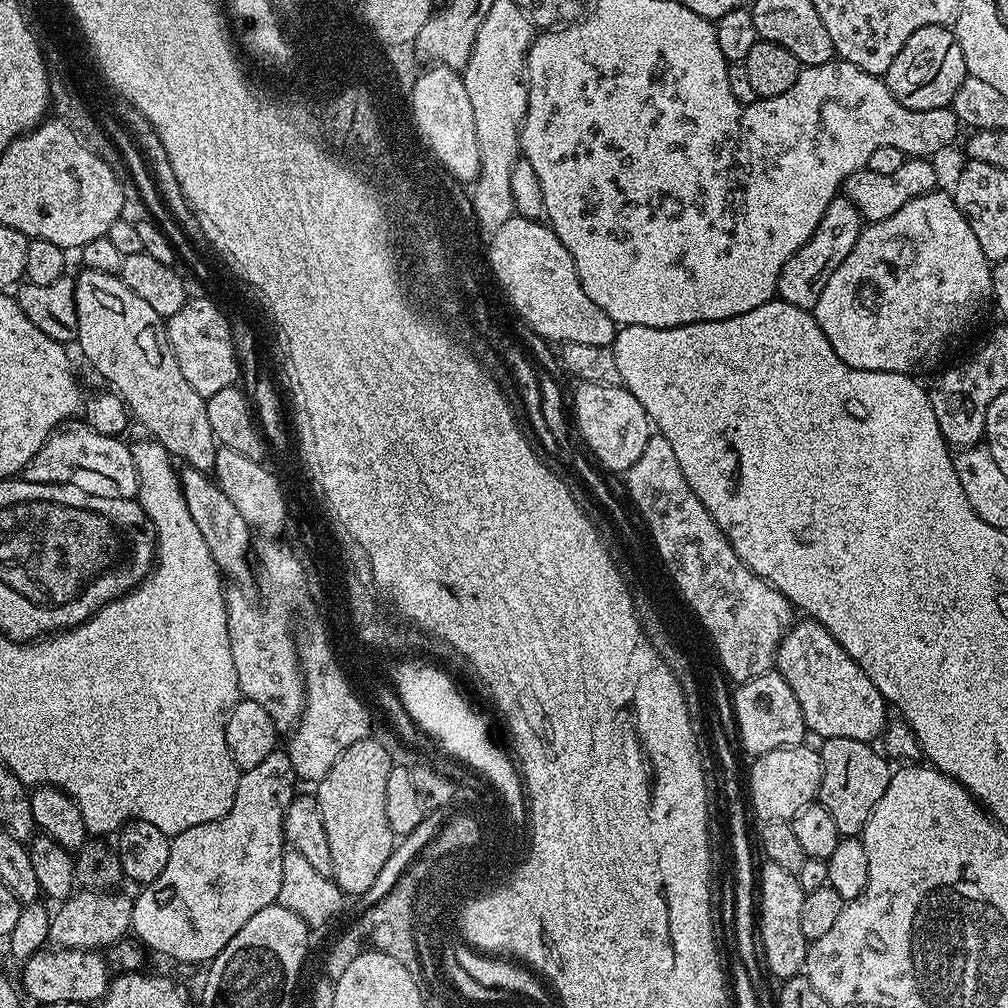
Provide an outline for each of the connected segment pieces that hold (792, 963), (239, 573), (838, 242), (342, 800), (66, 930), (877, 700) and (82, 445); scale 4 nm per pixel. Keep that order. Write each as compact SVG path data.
M765 863L764 869L758 872L758 944L762 949L762 960L767 971L777 976L777 981L783 982L792 976L801 975L804 967L804 959L808 953L809 941L802 934L800 915L802 914L802 902L806 893L802 886L798 886L795 872L782 870L782 866Z
M181 467L178 472L180 489L186 498L186 510L190 510L190 518L198 525L210 554L217 568L225 577L232 580L244 580L248 576L248 560L254 548L253 529L249 528L246 519L239 514L237 507L226 498L215 479L207 472L199 472L197 468Z
M837 194L830 206L826 206L826 214L822 214L822 222L816 227L816 233L788 259L786 266L782 266L776 287L779 299L790 302L790 306L815 309L822 290L826 290L830 274L834 274L834 270L842 266L846 254L854 250L854 242L858 242L861 231L860 211L844 195Z
M373 738L354 742L315 785L314 795L322 810L326 842L330 842L331 877L349 897L363 895L390 858L398 840L386 812L387 778L394 765L388 752Z
M76 890L59 905L51 917L48 939L61 948L104 950L120 943L129 935L134 924L134 900L116 894L97 894L92 890Z
M811 618L800 619L781 637L774 668L782 678L786 678L786 686L790 686L794 698L798 698L805 729L824 740L854 738L875 741L875 736L877 739L886 727L886 701L878 686L874 686L858 662L854 662L854 658L842 650L826 626Z
M91 426L83 427L65 427L48 436L38 454L34 454L34 458L30 458L24 467L23 479L35 484L70 484L78 481L86 494L100 498L133 499L138 490L138 474L131 447L127 443L124 445L120 436L107 436L95 432Z

